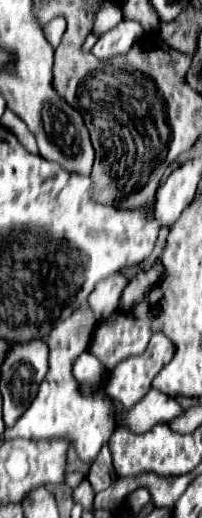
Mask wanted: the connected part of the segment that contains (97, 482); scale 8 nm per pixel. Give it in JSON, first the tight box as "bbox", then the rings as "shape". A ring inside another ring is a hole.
{"bbox":[86,445,117,492],"shape":[[[103,445],[103,449],[97,455],[97,459],[91,463],[91,469],[89,469],[86,478],[93,490],[97,490],[97,492],[107,489],[117,479],[113,463],[111,463],[109,445]]]}

